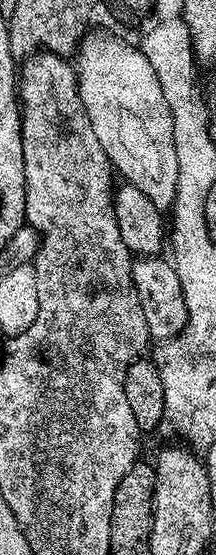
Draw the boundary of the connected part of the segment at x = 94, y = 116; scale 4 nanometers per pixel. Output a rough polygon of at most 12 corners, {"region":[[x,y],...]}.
{"region":[[79,40],[81,105],[112,168],[159,211],[173,113],[134,42]]}

